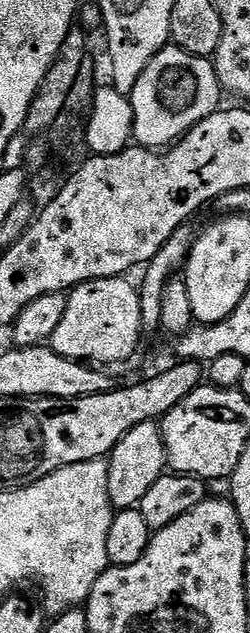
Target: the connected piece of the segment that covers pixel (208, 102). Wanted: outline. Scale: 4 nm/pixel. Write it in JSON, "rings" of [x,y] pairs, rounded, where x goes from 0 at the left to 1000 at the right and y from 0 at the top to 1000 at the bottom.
{"rings":[[[700,70],[660,73],[600,95],[568,120],[552,120],[552,133],[536,133],[520,150],[540,229],[636,239],[716,224],[760,202],[884,172],[880,153],[888,144],[864,106],[836,93],[776,88]]]}

